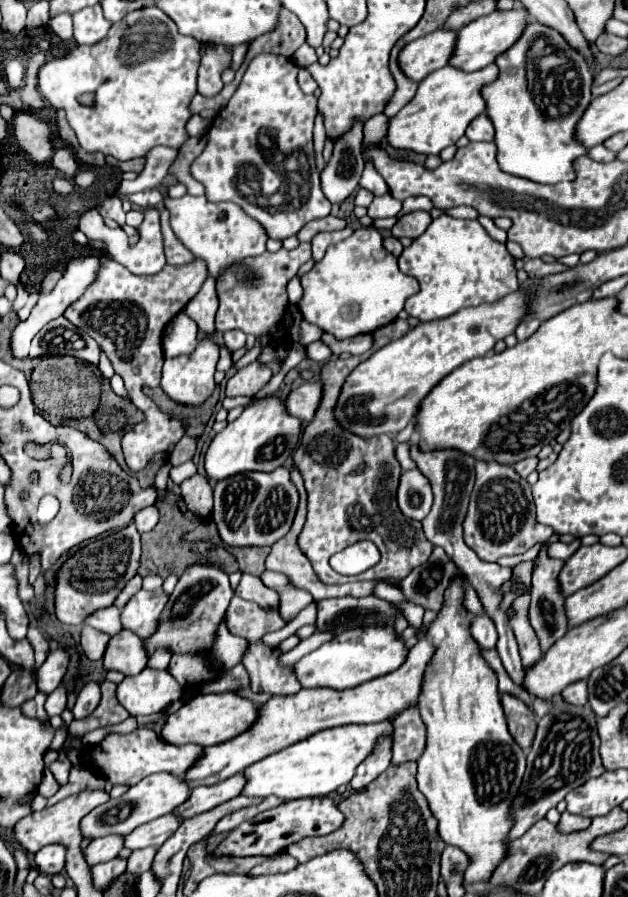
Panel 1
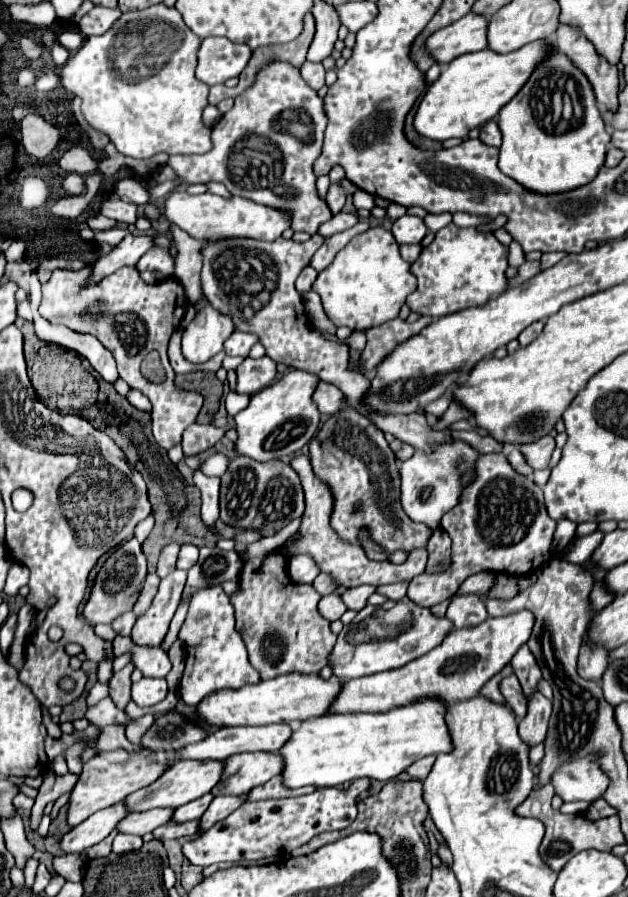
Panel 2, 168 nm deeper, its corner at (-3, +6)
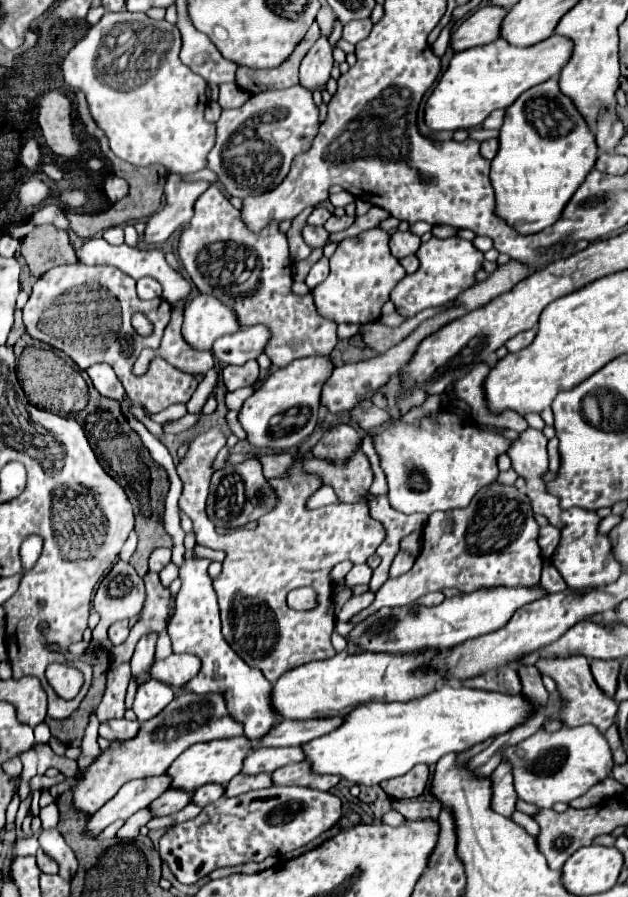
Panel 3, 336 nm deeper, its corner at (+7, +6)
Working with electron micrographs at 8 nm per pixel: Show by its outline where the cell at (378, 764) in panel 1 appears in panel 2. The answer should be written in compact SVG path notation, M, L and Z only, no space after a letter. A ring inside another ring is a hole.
M355 779L347 791L336 787L315 789L303 797L291 799L269 799L263 803L243 803L229 817L213 825L209 831L201 833L197 839L183 845L185 857L199 867L219 863L219 861L241 861L241 859L265 859L285 855L287 851L305 845L311 837L349 827L357 817L357 797L367 791L371 779Z

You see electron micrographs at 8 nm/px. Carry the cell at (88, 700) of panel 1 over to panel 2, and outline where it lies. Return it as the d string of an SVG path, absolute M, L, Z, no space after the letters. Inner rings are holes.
M105 697L105 699L101 699L97 705L87 707L85 719L87 719L89 723L99 725L99 727L111 725L111 723L123 723L123 725L127 725L127 721L129 721L127 713L125 713L125 711L119 711L119 709L115 707L115 703L111 701L111 697Z

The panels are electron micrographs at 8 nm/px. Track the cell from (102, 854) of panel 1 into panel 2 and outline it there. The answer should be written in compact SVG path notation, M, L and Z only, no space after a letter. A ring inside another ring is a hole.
M151 809L145 813L133 813L121 819L115 827L117 833L127 833L127 835L145 835L151 833L155 827L165 825L167 819L171 817L173 809Z

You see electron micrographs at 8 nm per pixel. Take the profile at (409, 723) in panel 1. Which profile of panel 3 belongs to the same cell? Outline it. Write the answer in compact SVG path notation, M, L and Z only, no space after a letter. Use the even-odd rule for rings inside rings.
M421 765L421 767L413 767L409 773L397 779L389 779L381 783L381 789L397 799L413 799L419 797L427 789L427 785L429 785L429 767Z

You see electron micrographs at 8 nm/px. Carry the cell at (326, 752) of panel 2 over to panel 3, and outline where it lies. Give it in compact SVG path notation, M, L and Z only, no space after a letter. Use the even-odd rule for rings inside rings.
M445 683L437 687L433 693L407 703L369 703L365 707L357 707L357 711L347 715L345 723L337 731L317 737L301 747L305 747L305 755L311 761L315 773L339 775L351 783L361 783L361 785L377 785L385 779L405 775L417 763L433 765L447 753L463 753L477 743L505 735L525 725L535 713L537 713L537 705L529 701L523 693L505 695L495 691L453 687Z

